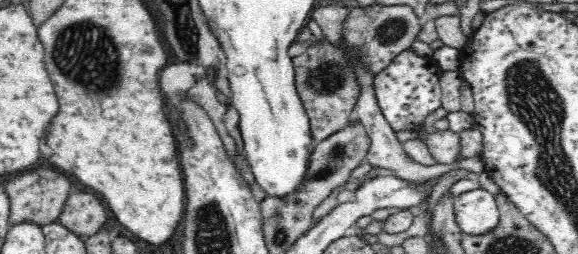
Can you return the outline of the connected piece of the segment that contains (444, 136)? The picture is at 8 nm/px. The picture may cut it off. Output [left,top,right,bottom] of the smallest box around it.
[417,129,460,164]

